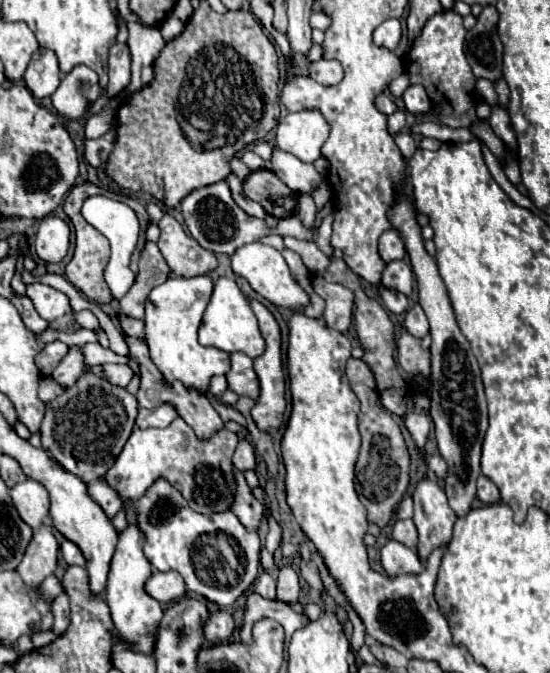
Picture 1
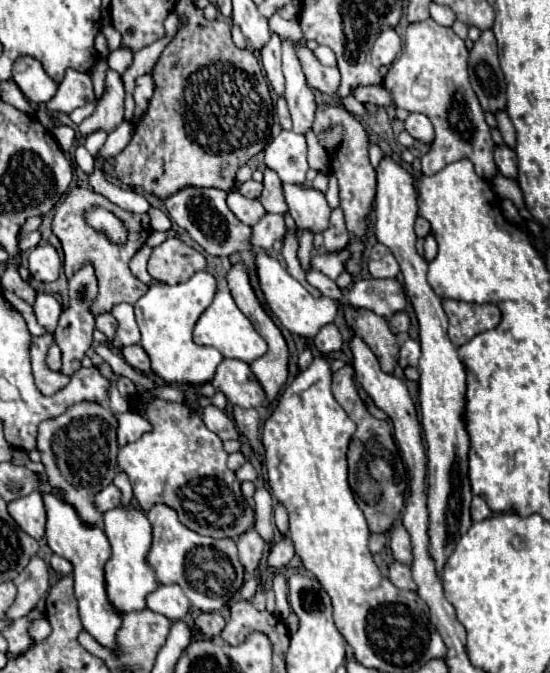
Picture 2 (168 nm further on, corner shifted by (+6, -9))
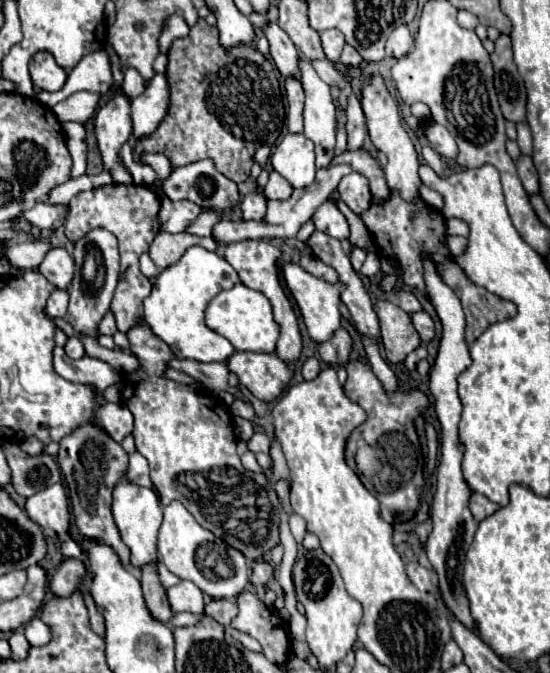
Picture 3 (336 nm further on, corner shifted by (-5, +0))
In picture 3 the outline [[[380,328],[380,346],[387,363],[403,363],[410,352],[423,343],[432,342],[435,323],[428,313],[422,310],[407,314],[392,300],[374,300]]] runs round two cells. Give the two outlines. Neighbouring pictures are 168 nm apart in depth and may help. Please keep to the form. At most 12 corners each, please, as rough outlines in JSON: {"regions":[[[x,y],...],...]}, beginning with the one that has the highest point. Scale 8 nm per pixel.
{"regions":[[[374,300],[387,363],[423,344],[411,315]],[[422,310],[411,319],[423,343],[435,336],[433,318]]]}

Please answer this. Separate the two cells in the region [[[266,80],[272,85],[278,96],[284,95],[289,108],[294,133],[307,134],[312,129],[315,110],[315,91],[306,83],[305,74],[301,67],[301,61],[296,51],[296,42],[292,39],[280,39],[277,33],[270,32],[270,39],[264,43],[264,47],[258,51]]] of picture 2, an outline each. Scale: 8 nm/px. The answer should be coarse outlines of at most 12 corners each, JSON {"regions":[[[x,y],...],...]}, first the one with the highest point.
{"regions":[[[270,39],[258,51],[266,80],[284,95],[282,39]],[[282,40],[284,96],[294,133],[312,129],[317,103],[295,40]]]}

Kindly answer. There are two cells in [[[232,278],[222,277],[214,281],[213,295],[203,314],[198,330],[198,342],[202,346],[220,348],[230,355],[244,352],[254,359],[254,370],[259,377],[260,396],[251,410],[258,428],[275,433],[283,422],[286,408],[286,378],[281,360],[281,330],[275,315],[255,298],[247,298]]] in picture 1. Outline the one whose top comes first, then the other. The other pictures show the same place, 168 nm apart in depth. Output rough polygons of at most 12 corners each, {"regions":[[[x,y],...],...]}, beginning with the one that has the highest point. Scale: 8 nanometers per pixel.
{"regions":[[[214,281],[202,346],[251,359],[266,342],[235,281]],[[248,298],[266,342],[254,358],[258,428],[275,433],[286,408],[281,330],[275,315]]]}

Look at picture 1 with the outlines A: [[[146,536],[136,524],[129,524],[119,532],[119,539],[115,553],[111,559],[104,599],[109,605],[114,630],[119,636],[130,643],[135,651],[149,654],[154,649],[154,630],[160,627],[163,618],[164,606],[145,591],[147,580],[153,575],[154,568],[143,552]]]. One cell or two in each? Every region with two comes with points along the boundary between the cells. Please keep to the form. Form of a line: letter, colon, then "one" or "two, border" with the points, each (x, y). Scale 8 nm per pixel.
A: one

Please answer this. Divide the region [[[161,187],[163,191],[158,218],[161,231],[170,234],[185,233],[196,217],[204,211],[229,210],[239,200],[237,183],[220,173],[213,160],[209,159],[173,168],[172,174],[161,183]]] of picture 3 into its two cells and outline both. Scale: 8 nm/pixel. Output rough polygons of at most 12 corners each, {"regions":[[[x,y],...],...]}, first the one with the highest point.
{"regions":[[[202,159],[173,168],[161,183],[172,201],[225,211],[237,183]],[[162,195],[161,231],[185,233],[204,211],[192,201]]]}

